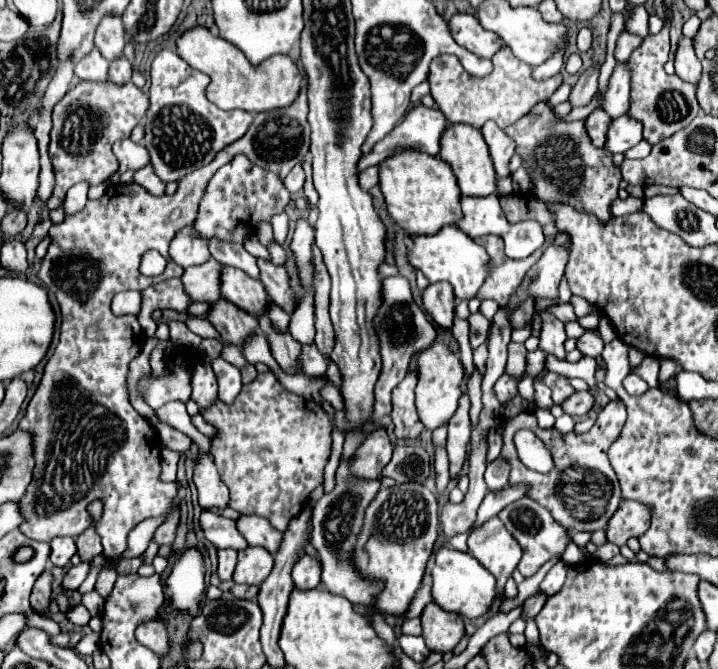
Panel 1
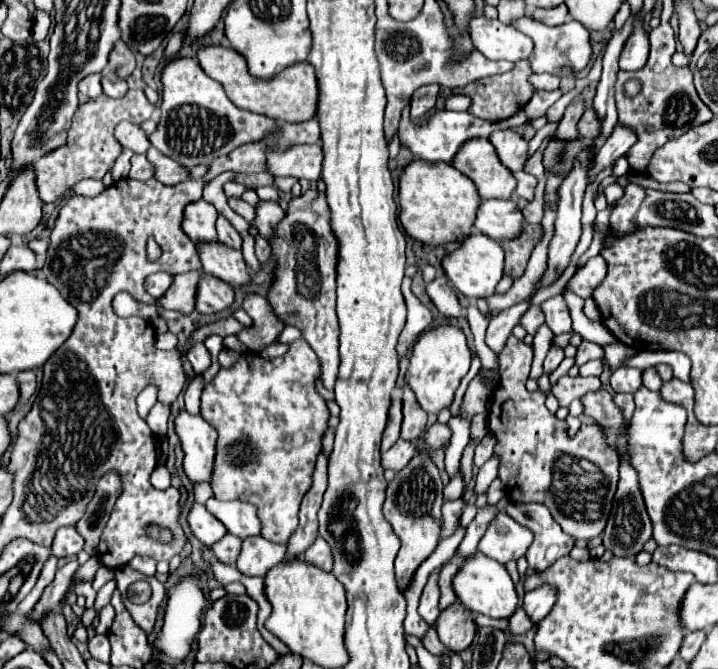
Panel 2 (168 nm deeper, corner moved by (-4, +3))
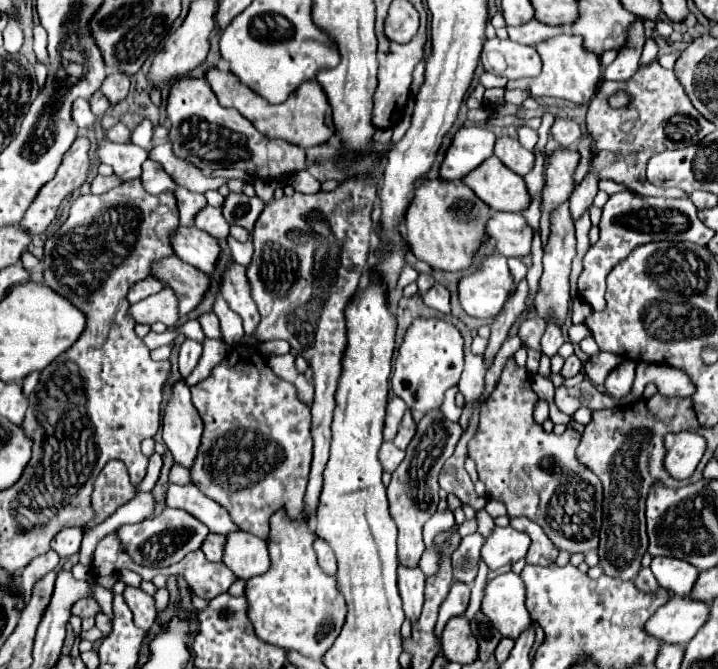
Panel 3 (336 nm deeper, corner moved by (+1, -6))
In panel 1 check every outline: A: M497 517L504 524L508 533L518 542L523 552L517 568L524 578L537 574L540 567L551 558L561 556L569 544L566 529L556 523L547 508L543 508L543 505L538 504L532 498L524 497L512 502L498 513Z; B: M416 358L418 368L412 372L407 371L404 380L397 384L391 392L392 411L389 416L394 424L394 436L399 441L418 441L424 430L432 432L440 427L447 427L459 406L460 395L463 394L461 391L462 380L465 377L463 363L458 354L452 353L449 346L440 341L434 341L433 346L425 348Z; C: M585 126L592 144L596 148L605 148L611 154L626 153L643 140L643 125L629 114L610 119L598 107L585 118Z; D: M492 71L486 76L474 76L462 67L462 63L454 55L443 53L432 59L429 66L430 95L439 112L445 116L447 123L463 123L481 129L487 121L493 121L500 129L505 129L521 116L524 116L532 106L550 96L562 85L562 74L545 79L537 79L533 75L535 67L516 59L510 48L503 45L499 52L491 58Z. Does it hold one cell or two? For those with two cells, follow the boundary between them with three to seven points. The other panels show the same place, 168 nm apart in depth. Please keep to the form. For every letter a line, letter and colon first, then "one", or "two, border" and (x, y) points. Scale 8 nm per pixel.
A: one
B: two, border (417, 369), (414, 405), (419, 421), (425, 429)
C: two, border (611, 119), (607, 128), (605, 147)
D: one

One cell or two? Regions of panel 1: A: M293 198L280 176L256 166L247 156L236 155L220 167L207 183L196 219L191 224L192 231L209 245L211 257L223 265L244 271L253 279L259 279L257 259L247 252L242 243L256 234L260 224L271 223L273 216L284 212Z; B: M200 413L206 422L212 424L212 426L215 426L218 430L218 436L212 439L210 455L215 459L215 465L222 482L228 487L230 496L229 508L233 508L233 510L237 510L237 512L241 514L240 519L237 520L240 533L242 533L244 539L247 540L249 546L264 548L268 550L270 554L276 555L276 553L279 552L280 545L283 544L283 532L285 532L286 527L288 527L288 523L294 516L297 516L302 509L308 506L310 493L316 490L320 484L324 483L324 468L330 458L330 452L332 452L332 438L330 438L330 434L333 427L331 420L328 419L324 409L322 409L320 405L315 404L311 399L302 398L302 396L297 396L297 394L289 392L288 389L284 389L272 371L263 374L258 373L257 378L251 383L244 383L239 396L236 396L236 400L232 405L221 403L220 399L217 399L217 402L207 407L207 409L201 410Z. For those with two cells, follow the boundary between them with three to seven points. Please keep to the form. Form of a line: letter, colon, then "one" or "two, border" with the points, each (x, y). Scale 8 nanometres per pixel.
A: two, border (208, 244), (214, 238), (225, 242), (238, 242), (241, 244)
B: two, border (241, 515), (262, 515), (282, 532)

